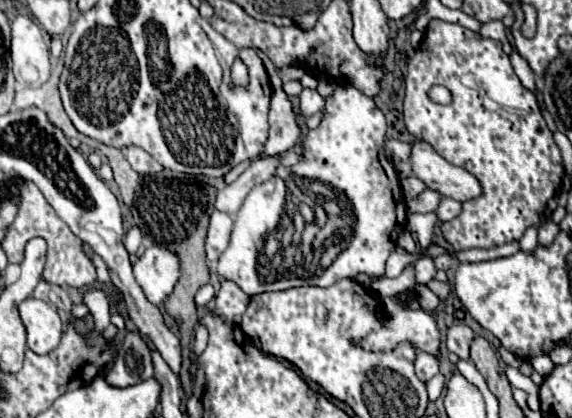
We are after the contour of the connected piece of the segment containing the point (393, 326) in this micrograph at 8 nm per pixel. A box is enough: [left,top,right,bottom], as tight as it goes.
[360,297,440,357]

